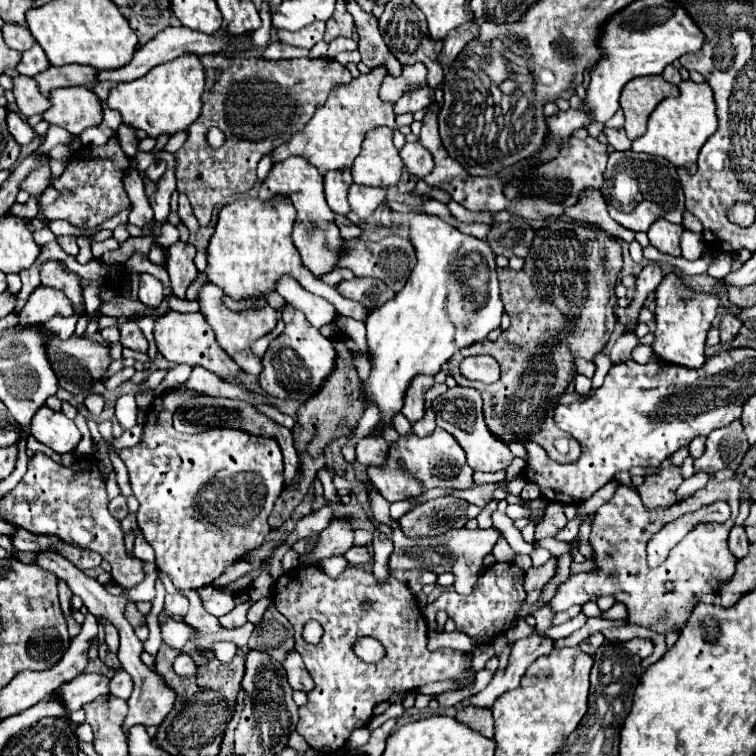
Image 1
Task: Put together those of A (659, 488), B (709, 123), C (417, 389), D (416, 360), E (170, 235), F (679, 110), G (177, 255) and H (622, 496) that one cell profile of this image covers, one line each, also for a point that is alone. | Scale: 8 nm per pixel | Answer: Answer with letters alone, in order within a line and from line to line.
A
B F
C
D
E
G
H

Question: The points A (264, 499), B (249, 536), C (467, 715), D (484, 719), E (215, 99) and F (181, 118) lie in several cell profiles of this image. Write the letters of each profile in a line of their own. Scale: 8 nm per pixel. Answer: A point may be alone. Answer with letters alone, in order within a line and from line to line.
A B
C D
E
F

